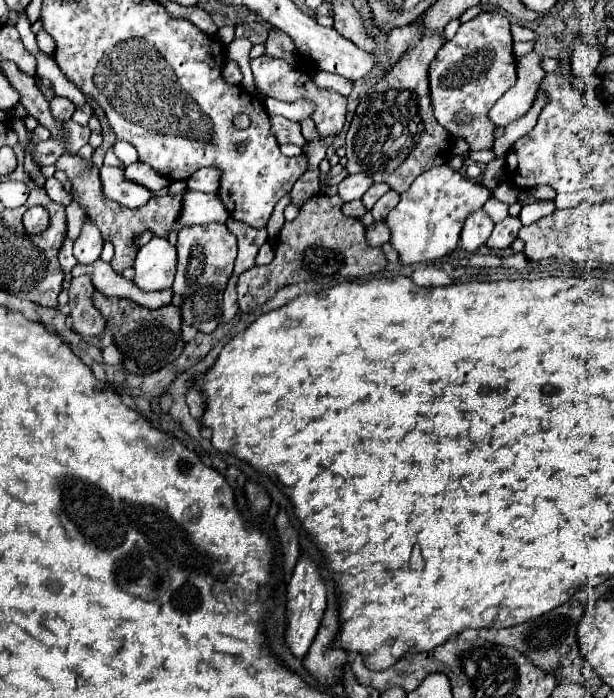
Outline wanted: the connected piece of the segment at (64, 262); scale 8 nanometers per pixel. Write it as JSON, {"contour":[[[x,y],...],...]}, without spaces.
{"contour":[[[68,236],[64,238],[64,244],[62,244],[62,248],[59,251],[58,259],[60,268],[64,274],[68,274],[78,264],[76,258],[74,258],[74,254],[72,254],[72,240]]]}

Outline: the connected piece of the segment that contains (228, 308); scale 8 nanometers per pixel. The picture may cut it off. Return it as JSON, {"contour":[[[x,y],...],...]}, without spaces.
{"contour":[[[234,272],[234,276],[230,278],[226,290],[224,290],[224,302],[222,302],[222,320],[230,322],[236,312],[238,312],[238,302],[236,302],[236,278],[238,274]]]}

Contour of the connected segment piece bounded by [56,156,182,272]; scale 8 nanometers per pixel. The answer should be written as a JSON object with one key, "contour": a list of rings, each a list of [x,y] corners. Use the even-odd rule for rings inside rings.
{"contour":[[[62,156],[56,162],[56,170],[62,170],[62,172],[68,174],[68,178],[72,182],[72,190],[78,192],[82,208],[96,222],[96,226],[102,232],[102,238],[106,242],[114,244],[116,252],[114,252],[114,258],[110,262],[110,266],[114,268],[114,272],[124,272],[126,268],[130,268],[134,264],[134,258],[136,258],[136,252],[138,252],[136,238],[142,232],[152,230],[156,236],[158,234],[166,236],[168,230],[176,228],[176,212],[180,212],[180,196],[182,194],[152,196],[146,206],[142,206],[138,210],[126,210],[126,208],[120,208],[116,202],[104,198],[102,188],[100,188],[100,174],[98,174],[98,168],[92,164],[92,160],[84,160],[80,156]]]}

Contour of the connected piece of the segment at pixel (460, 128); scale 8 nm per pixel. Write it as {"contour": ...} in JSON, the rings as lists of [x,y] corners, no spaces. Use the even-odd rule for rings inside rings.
{"contour":[[[482,12],[476,18],[472,18],[466,24],[460,24],[456,36],[448,42],[444,42],[444,46],[440,48],[436,60],[430,64],[430,100],[432,100],[432,108],[434,108],[434,118],[452,134],[452,136],[462,136],[468,146],[470,152],[476,150],[490,150],[492,142],[494,142],[494,124],[488,118],[488,110],[496,104],[496,100],[508,90],[512,88],[516,82],[516,60],[512,56],[512,34],[510,34],[510,22],[508,18],[500,16],[498,12]],[[458,112],[466,112],[472,116],[470,122],[460,124],[456,122],[456,114]]]}

